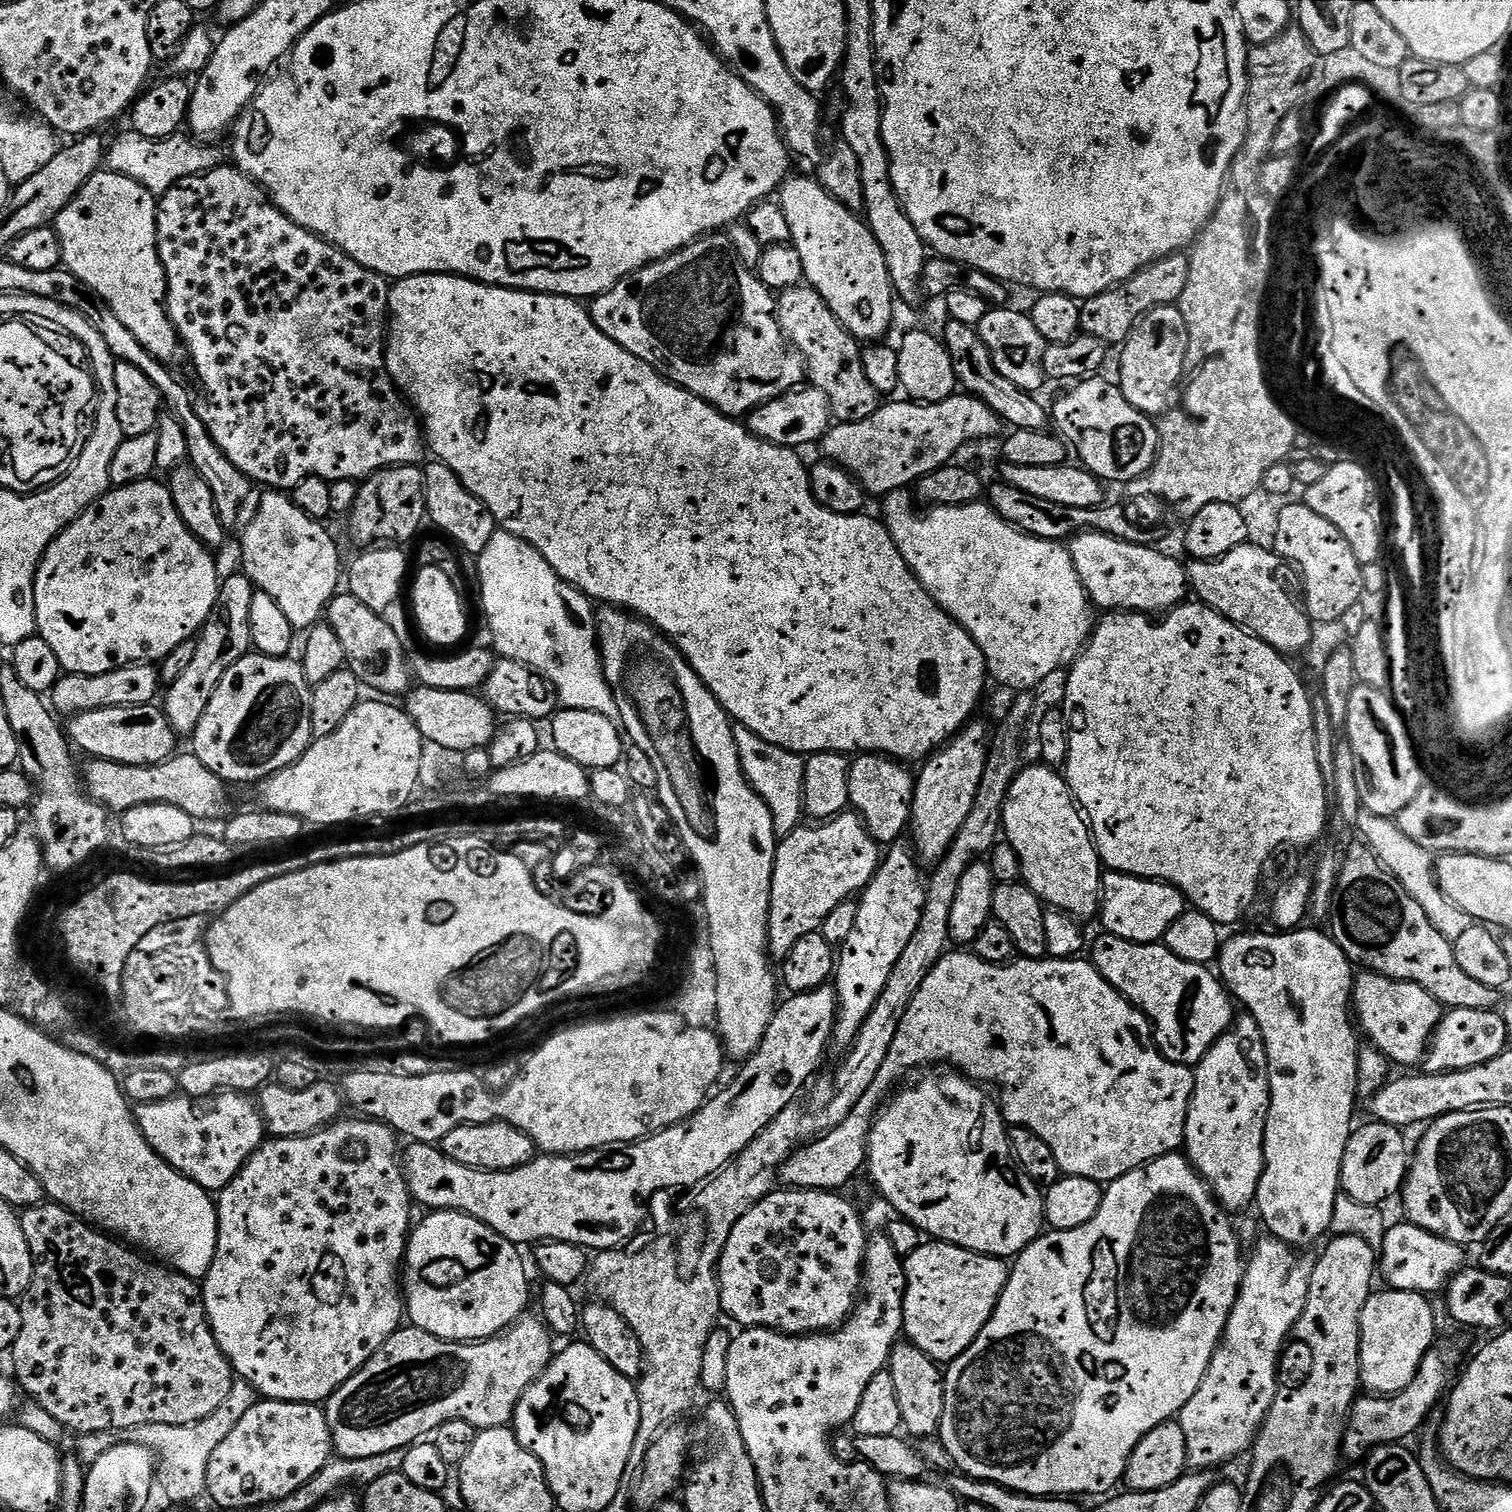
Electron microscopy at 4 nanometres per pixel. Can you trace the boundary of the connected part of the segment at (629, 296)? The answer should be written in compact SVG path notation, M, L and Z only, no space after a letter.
M724 234L702 236L685 248L679 248L678 251L671 252L669 256L664 256L662 259L654 261L653 264L647 264L646 267L639 268L638 271L632 272L628 276L623 276L610 291L603 292L601 296L597 296L591 301L590 311L592 321L596 323L598 330L602 330L602 334L606 334L606 338L618 342L618 346L622 346L630 354L634 354L639 360L649 364L655 372L665 376L672 384L702 398L726 416L747 417L748 413L753 412L760 404L765 404L767 400L773 400L801 387L806 380L804 358L782 335L780 323L776 320L776 296L756 277L753 269L740 264L734 254L734 246Z

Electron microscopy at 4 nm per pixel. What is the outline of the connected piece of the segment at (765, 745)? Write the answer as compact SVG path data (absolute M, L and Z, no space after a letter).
M743 726L732 729L740 765L744 778L756 793L766 802L772 815L777 837L783 838L802 824L804 811L804 762L805 757L798 752L791 752L782 746L774 746L758 734L754 734Z

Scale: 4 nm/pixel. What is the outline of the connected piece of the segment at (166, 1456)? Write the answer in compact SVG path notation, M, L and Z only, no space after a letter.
M235 1379L229 1394L218 1406L214 1414L200 1419L196 1423L183 1424L182 1426L168 1426L165 1423L150 1423L144 1426L127 1428L126 1430L94 1431L93 1434L77 1435L76 1444L72 1448L73 1453L79 1458L80 1463L91 1466L98 1458L113 1448L117 1443L128 1443L140 1445L150 1449L157 1459L157 1483L165 1496L176 1504L192 1502L205 1495L207 1488L206 1470L208 1469L210 1457L218 1448L223 1438L226 1438L234 1426L242 1420L243 1414L253 1408L258 1402L258 1394L248 1382Z

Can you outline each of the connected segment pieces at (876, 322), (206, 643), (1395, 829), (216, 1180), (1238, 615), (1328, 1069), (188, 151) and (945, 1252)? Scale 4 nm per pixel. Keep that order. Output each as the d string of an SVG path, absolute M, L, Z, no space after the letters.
M789 175L778 189L778 203L790 226L790 243L798 250L798 258L802 258L805 281L815 288L818 294L822 294L822 302L830 306L834 318L838 318L838 322L847 330L849 336L855 336L861 342L879 341L882 337L880 335L892 324L892 300L894 301L882 246L857 213L842 206L842 202L833 198L821 186L819 180L808 176Z
M243 574L225 575L221 579L214 610L208 615L204 627L195 637L196 649L190 666L182 673L182 678L167 685L166 691L163 693L165 696L162 711L177 737L191 737L218 682L222 682L222 674L226 674L226 670L230 670L230 666L234 666L234 662L249 655L250 649L253 647L250 628L250 604L253 593L252 581Z
M1361 810L1355 816L1354 824L1360 827L1360 832L1364 835L1361 836L1363 843L1372 849L1372 853L1380 859L1385 870L1391 876L1395 876L1403 888L1408 889L1408 893L1420 903L1422 910L1426 910L1432 925L1445 938L1454 942L1459 936L1463 936L1469 931L1468 927L1473 927L1472 917L1467 916L1462 910L1458 910L1458 906L1451 904L1442 894L1440 887L1434 883L1433 877L1430 875L1434 868L1433 853L1422 846L1418 846L1418 842L1406 838L1406 834L1402 834L1402 830L1396 825L1395 819L1387 816L1375 816Z
M225 1090L207 1098L177 1094L158 1102L135 1105L134 1115L140 1133L152 1149L173 1170L210 1194L219 1194L266 1140L257 1101L243 1092Z
M1249 542L1230 550L1230 554L1217 560L1192 560L1187 565L1188 586L1199 603L1212 608L1219 616L1226 617L1230 623L1238 625L1245 632L1266 642L1274 651L1281 654L1300 652L1311 642L1314 625L1308 619L1307 611L1301 605L1299 608L1292 601L1291 594L1276 581L1276 571L1280 567L1282 567L1282 561L1275 551L1268 549L1267 552L1266 549L1259 548L1255 542Z
M1301 926L1295 930L1271 930L1272 932L1248 932L1245 936L1232 936L1223 941L1218 957L1218 975L1225 988L1237 1001L1245 1004L1247 1015L1254 1017L1262 1030L1262 1038L1266 1046L1268 1059L1268 1081L1270 1082L1270 1110L1264 1131L1264 1173L1258 1182L1255 1207L1260 1207L1260 1216L1269 1232L1275 1239L1291 1244L1295 1248L1303 1248L1314 1243L1324 1232L1331 1229L1334 1218L1334 1206L1337 1196L1341 1195L1340 1167L1346 1150L1346 1142L1352 1137L1352 1111L1356 1108L1358 1093L1356 1091L1356 1075L1360 1052L1356 1048L1357 1029L1354 1027L1353 1017L1350 1015L1350 1001L1352 999L1352 985L1354 983L1354 965L1346 958L1346 954L1336 945L1327 931L1319 932L1316 928Z
M131 130L125 132L113 145L109 145L106 152L107 167L113 172L122 173L124 177L132 178L155 196L164 195L182 178L210 172L223 167L225 163L220 147L204 146L202 144L205 143L191 140L184 134L150 140L142 139L137 132Z
M943 1242L921 1243L903 1257L903 1262L906 1274L903 1335L931 1360L958 1359L994 1314L1008 1281L1009 1265L999 1256L984 1256Z

